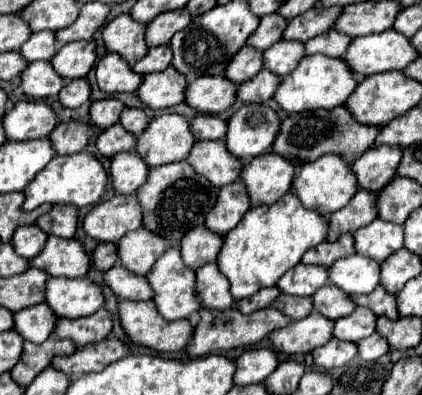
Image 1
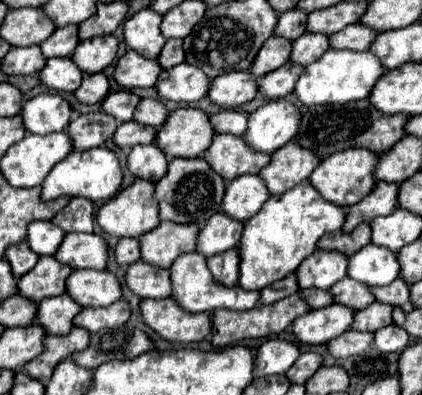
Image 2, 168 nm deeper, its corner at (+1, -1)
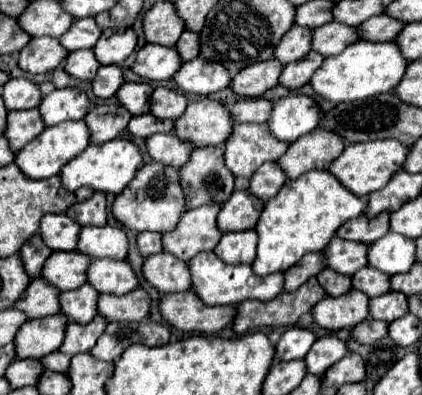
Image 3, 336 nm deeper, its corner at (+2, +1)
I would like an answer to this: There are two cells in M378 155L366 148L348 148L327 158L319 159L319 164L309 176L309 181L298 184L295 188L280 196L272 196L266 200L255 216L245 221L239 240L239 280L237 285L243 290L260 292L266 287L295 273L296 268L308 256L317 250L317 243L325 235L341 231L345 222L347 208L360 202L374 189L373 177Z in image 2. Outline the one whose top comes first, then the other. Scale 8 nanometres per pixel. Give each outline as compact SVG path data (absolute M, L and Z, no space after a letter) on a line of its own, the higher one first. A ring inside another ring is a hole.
M348 148L327 158L319 159L319 164L309 176L309 184L322 195L326 202L338 205L344 209L360 202L374 189L373 177L374 166L376 166L378 155L366 150L366 148Z
M309 181L298 184L295 188L284 192L280 196L272 196L266 200L255 216L245 221L239 240L239 280L237 285L243 290L260 292L266 287L295 273L296 268L308 256L317 250L317 243L325 235L341 231L345 222L347 209L326 202L318 194Z

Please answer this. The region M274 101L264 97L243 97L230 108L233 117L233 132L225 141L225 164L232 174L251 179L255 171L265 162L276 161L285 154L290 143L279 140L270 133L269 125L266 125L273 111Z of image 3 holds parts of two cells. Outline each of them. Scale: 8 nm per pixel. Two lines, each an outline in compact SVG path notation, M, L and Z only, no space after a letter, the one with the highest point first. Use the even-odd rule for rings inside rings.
M243 97L230 108L234 123L266 123L273 111L274 101L264 97Z
M234 123L233 132L225 141L225 164L232 174L251 179L255 171L265 162L276 161L285 154L290 143L279 140L270 133L266 123Z

